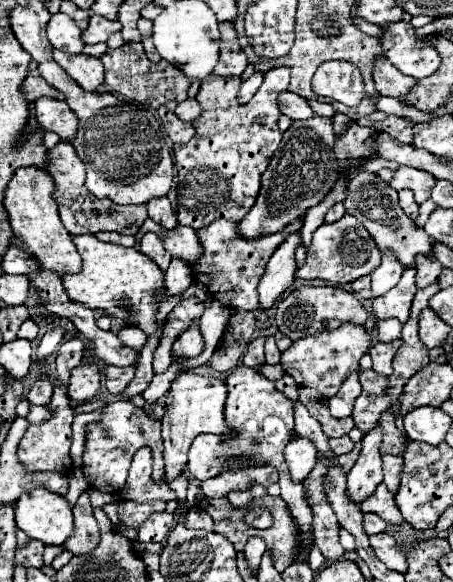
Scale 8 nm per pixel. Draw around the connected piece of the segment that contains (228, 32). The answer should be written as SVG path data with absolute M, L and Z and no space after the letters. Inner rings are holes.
M221 23L219 29L223 39L221 39L221 57L215 67L215 75L227 75L227 77L241 75L247 67L247 57L239 47L233 23Z

